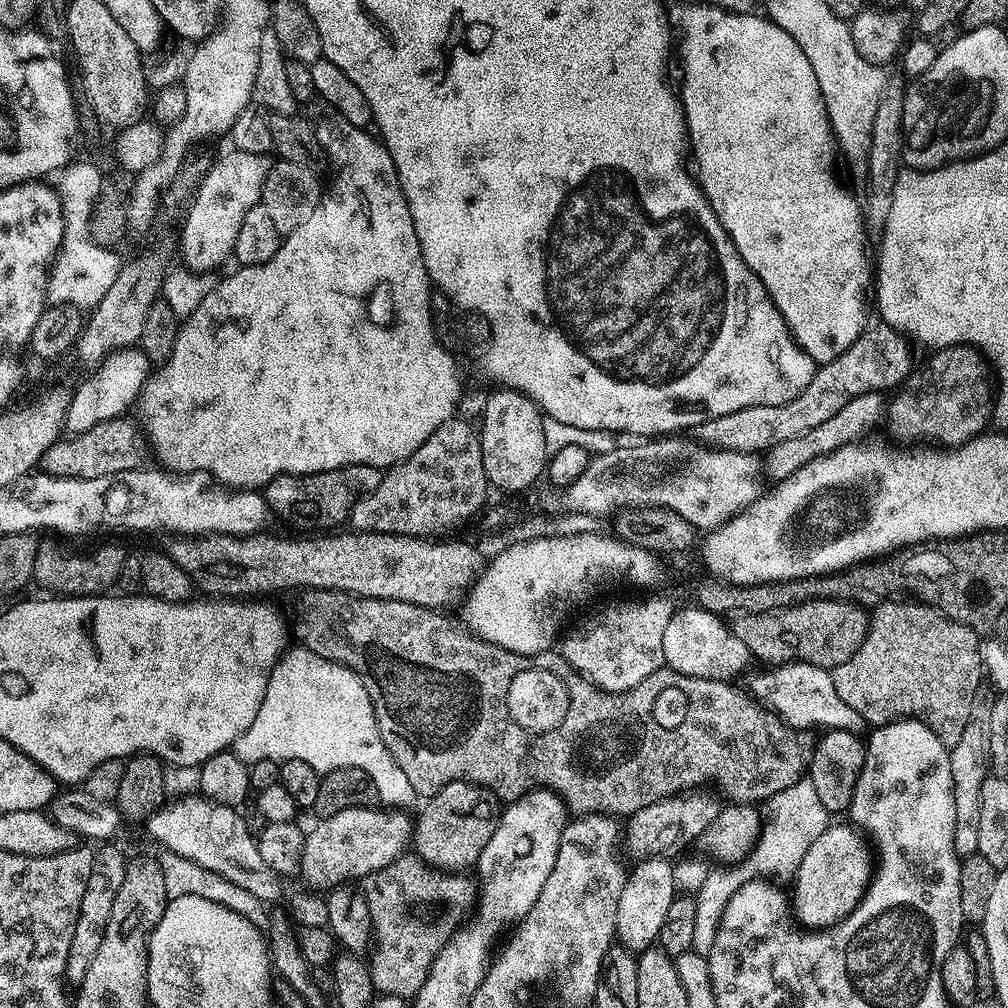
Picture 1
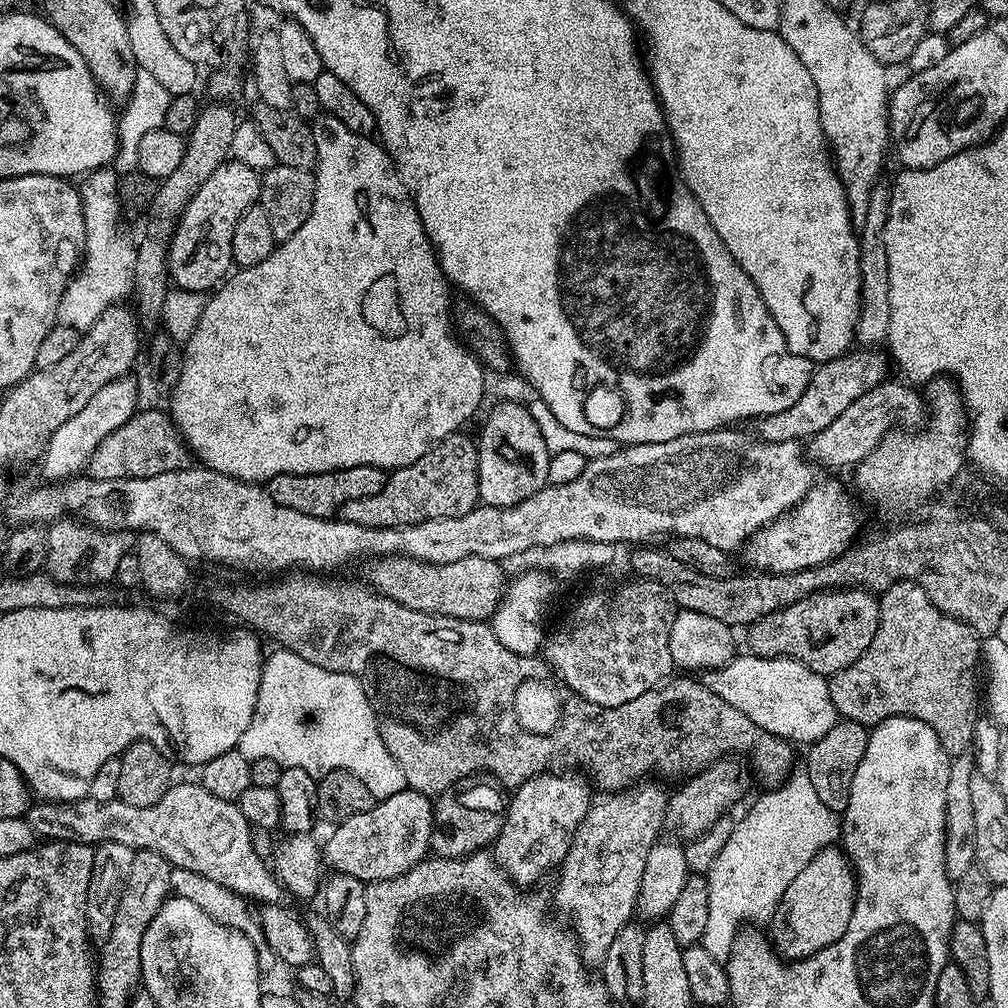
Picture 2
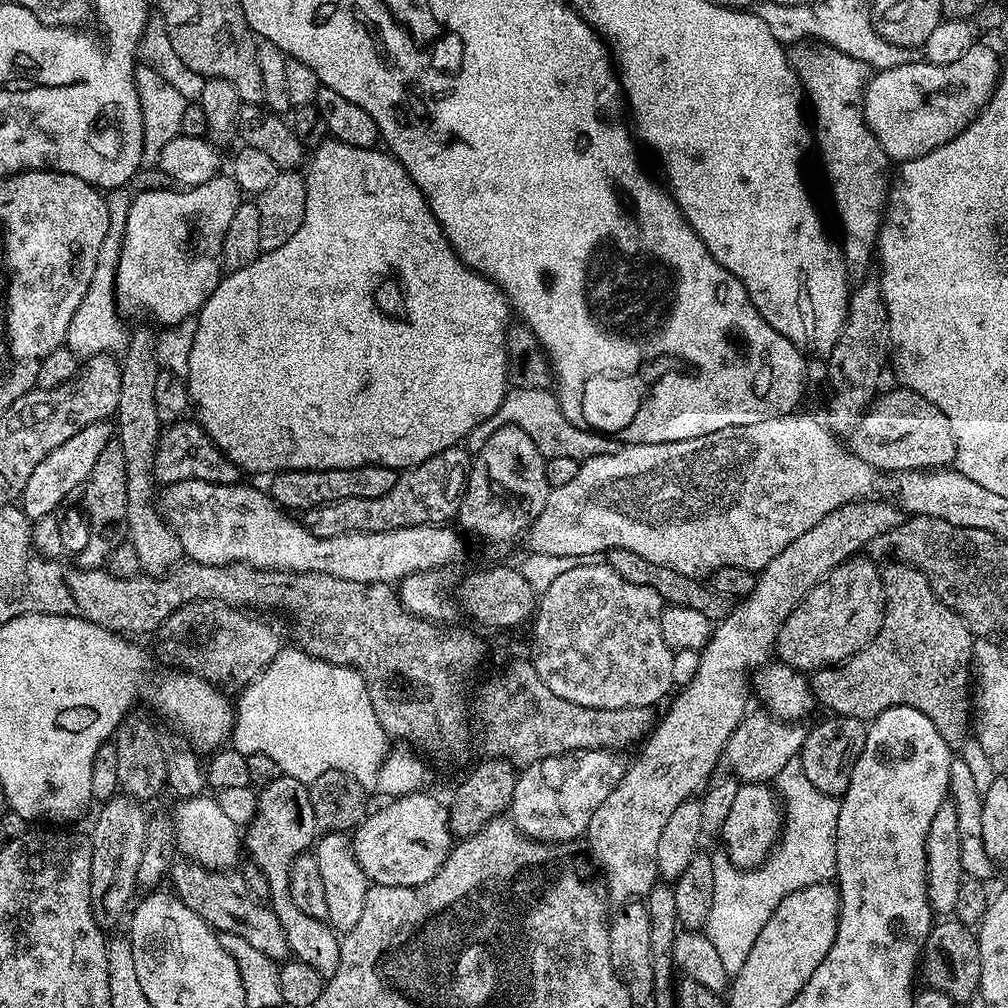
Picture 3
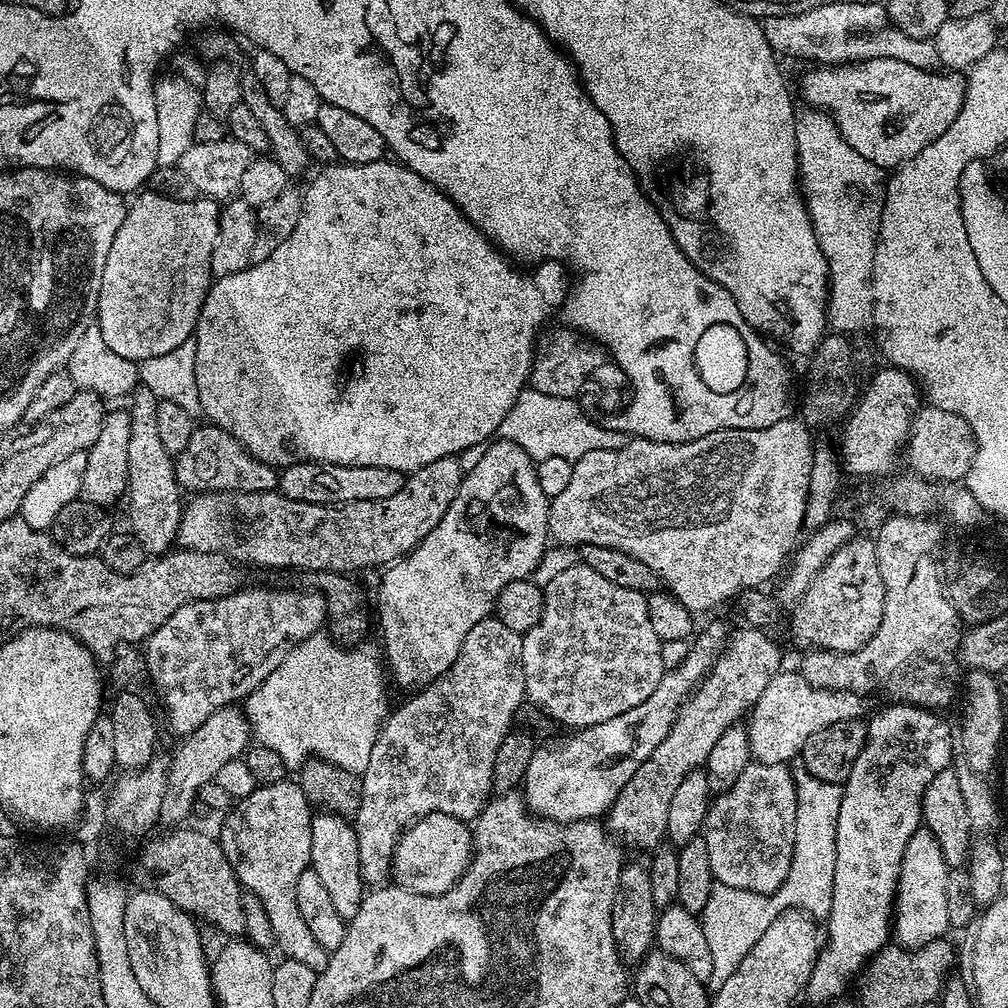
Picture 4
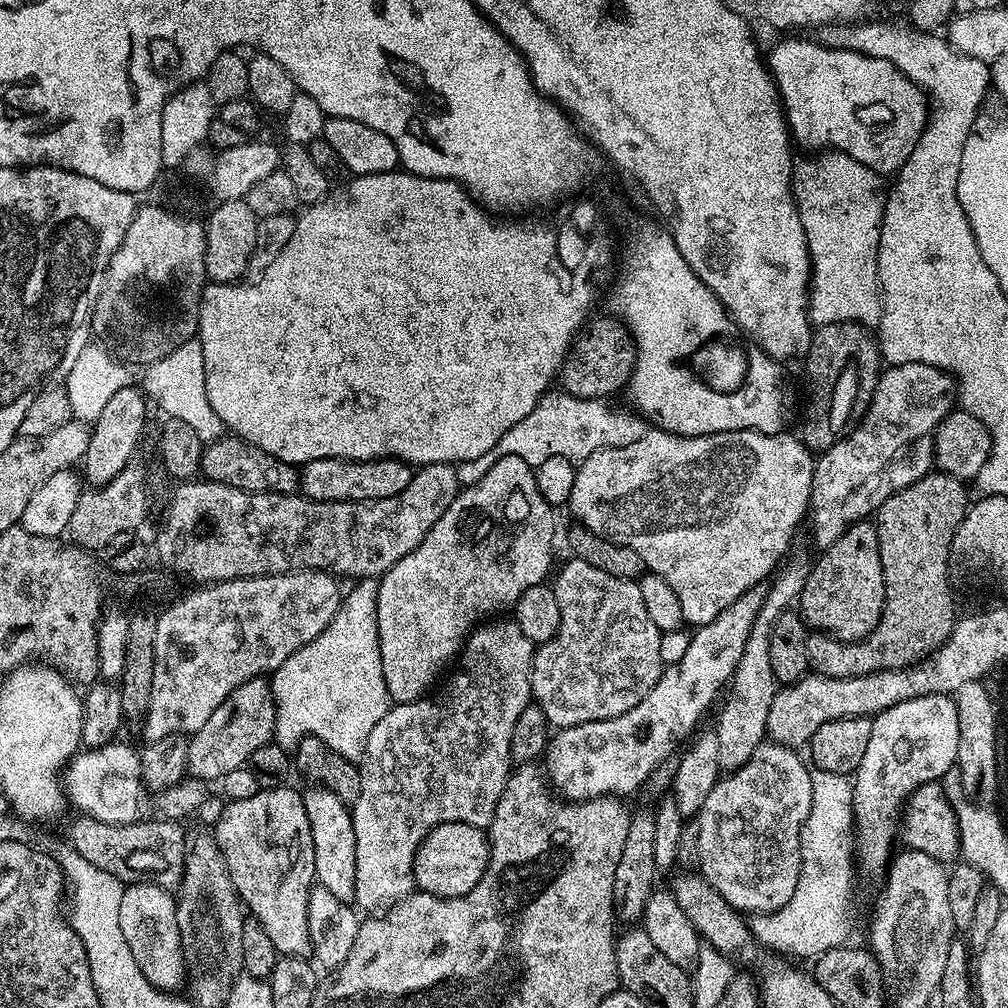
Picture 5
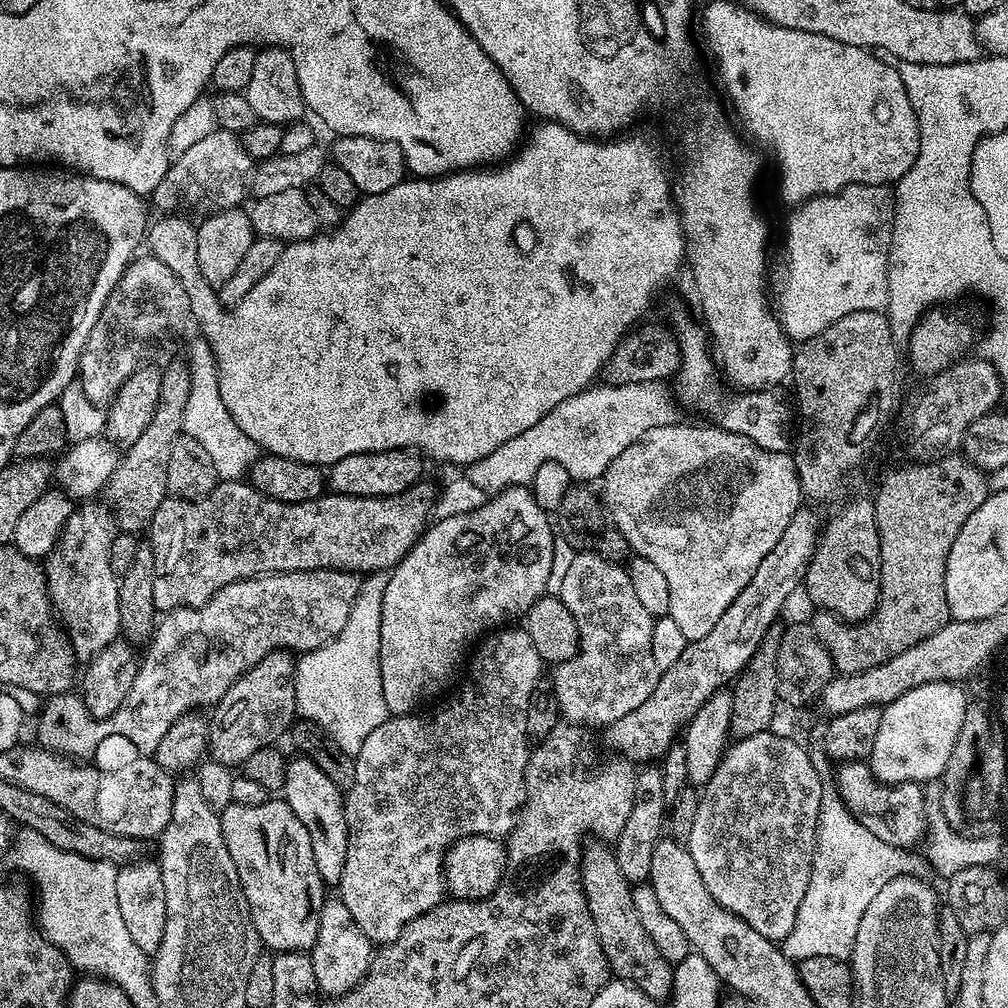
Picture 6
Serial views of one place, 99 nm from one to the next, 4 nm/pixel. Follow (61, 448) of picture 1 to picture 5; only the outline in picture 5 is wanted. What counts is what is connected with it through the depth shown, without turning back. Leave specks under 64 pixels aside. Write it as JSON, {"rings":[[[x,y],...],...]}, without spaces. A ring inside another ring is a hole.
{"rings":[[[225,434],[219,440],[211,441],[203,449],[199,475],[213,484],[225,484],[234,486],[238,490],[258,494],[273,492],[287,496],[295,493],[300,486],[300,473],[297,465],[282,462],[274,458],[274,454],[266,454],[266,450],[240,439],[235,434]]]}

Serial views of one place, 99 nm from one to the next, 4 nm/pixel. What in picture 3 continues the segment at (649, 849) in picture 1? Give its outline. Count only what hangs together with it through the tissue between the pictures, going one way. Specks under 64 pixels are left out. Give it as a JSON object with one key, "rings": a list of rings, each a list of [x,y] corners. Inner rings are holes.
{"rings":[[[749,711],[736,728],[736,733],[726,742],[722,757],[723,763],[725,765],[728,763],[736,771],[734,776],[737,781],[775,781],[782,766],[786,766],[786,762],[790,762],[790,758],[799,756],[800,747],[804,744],[805,731],[803,723],[780,719],[770,711]]]}

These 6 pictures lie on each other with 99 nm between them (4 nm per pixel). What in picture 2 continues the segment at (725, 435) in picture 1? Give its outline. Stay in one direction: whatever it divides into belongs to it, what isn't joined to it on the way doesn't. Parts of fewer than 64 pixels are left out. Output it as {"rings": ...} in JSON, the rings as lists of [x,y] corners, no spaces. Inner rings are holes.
{"rings":[[[849,350],[838,358],[823,361],[813,371],[806,390],[802,390],[802,398],[798,398],[798,402],[794,402],[794,406],[790,406],[790,410],[778,410],[778,414],[759,417],[755,421],[755,435],[771,444],[781,444],[791,440],[807,441],[822,430],[826,430],[826,426],[830,426],[830,422],[834,422],[834,418],[838,418],[838,414],[842,414],[842,410],[846,410],[846,406],[850,406],[850,402],[862,398],[862,394],[866,394],[870,390],[874,390],[874,386],[884,383],[889,375],[889,357],[883,351],[878,352],[880,350],[856,351]]]}

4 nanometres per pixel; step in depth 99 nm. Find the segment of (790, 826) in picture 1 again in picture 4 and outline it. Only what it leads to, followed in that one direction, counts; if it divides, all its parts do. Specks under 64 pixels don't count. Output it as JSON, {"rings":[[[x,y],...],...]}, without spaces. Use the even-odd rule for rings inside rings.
{"rings":[[[791,761],[792,777],[796,783],[796,825],[794,826],[794,854],[788,877],[776,892],[751,892],[745,888],[731,888],[722,883],[713,887],[706,906],[698,914],[702,934],[710,945],[713,985],[719,986],[738,970],[738,962],[754,950],[754,942],[766,934],[768,927],[783,912],[803,910],[813,917],[826,918],[832,909],[834,894],[834,870],[836,869],[836,835],[838,834],[838,810],[844,793],[841,785],[822,782],[806,770],[804,761]]]}

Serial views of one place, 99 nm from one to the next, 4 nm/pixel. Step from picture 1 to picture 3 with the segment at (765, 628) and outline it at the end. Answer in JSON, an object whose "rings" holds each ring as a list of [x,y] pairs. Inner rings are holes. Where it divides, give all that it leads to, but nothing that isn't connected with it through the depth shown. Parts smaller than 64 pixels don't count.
{"rings":[[[857,554],[843,560],[837,568],[832,569],[810,594],[786,618],[782,630],[776,639],[775,655],[779,663],[788,665],[803,674],[811,674],[817,668],[828,668],[848,660],[858,650],[862,650],[878,634],[884,617],[884,578],[877,561],[864,554]]]}

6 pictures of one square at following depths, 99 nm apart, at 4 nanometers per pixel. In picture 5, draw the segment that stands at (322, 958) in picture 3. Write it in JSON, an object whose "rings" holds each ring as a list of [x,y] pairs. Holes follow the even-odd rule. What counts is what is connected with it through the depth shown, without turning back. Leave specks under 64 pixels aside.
{"rings":[[[292,786],[266,788],[254,798],[230,800],[216,820],[214,835],[240,902],[261,923],[280,956],[312,956],[306,906],[314,886],[314,842],[304,797]]]}

